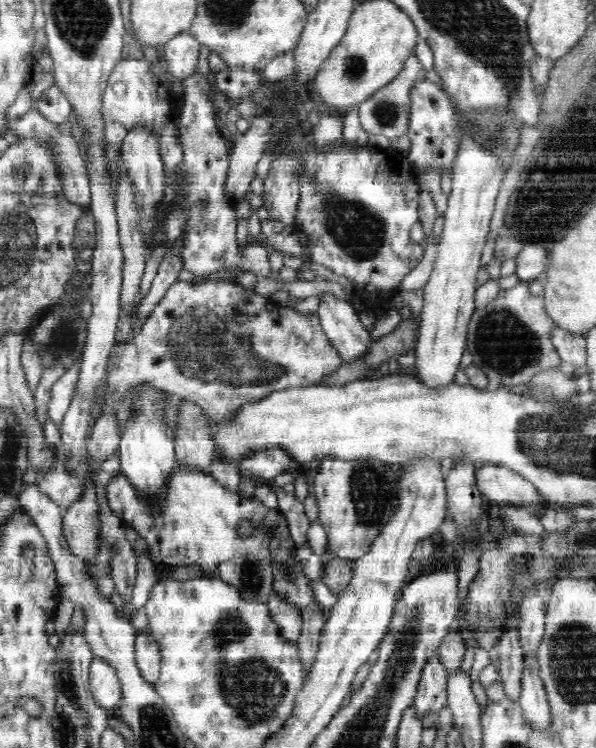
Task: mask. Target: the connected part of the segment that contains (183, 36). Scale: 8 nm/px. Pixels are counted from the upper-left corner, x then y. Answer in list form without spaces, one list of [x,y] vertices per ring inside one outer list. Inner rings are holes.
[[[189,31],[181,32],[164,44],[160,56],[168,63],[168,75],[181,81],[195,75],[200,45]]]

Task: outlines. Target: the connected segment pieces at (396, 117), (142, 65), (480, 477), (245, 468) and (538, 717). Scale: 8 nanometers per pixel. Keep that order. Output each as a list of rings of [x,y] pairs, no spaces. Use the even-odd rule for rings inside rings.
[[[409,56],[400,75],[395,80],[380,88],[370,99],[360,104],[359,120],[365,132],[369,135],[380,134],[380,136],[386,136],[389,139],[407,134],[411,118],[412,88],[424,81],[426,81],[426,72],[422,70],[422,64],[418,62],[416,56]]]
[[[134,55],[123,56],[116,63],[102,94],[104,122],[118,121],[128,130],[138,125],[148,125],[159,140],[161,137],[159,130],[166,120],[171,98],[172,92],[150,71],[147,62]]]
[[[486,461],[477,467],[476,486],[485,500],[493,504],[511,504],[512,506],[538,506],[547,503],[538,489],[521,474],[504,465]]]
[[[268,448],[256,456],[242,458],[238,462],[240,474],[244,477],[271,479],[292,470],[288,454],[281,448]]]
[[[532,653],[524,655],[521,687],[518,704],[522,712],[534,730],[545,731],[551,728],[551,712],[538,670],[538,655]]]

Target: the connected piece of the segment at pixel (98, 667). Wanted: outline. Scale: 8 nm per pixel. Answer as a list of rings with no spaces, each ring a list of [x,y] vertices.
[[[94,657],[89,665],[89,686],[95,701],[105,709],[118,709],[121,684],[118,672],[108,660]]]

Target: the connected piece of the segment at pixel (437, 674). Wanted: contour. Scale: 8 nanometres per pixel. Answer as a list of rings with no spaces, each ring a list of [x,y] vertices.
[[[440,653],[434,654],[423,668],[419,680],[419,687],[413,702],[422,720],[426,712],[436,712],[447,706],[447,678],[448,671],[440,661]]]

